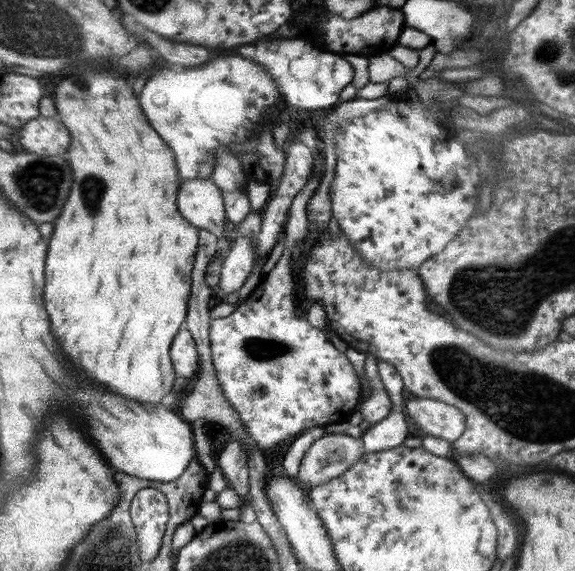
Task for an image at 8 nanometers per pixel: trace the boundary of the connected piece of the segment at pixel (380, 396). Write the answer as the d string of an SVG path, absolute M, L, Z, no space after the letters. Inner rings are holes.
M366 354L364 374L370 384L370 389L368 397L359 408L362 418L370 422L371 426L389 416L392 409L391 398L378 373L377 359L379 358L372 354Z

